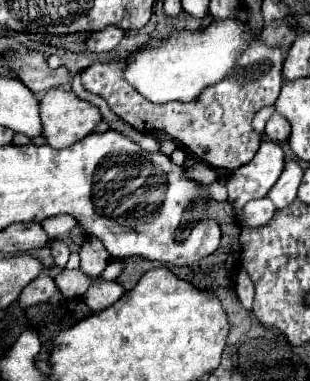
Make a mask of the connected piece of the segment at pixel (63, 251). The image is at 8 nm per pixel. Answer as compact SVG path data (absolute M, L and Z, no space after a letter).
M52 240L52 242L50 242L50 250L52 250L52 256L54 256L56 264L58 264L58 266L66 266L68 256L70 256L68 244L62 242L62 240Z

